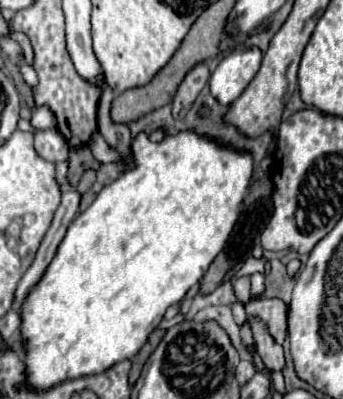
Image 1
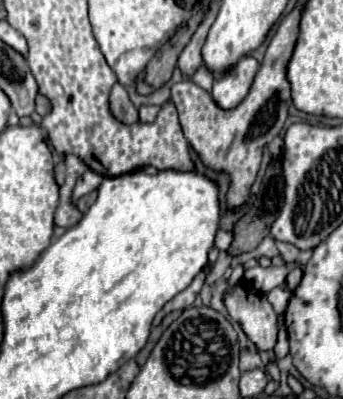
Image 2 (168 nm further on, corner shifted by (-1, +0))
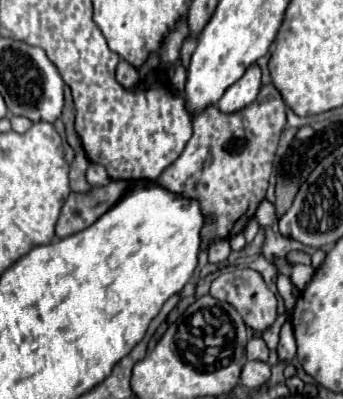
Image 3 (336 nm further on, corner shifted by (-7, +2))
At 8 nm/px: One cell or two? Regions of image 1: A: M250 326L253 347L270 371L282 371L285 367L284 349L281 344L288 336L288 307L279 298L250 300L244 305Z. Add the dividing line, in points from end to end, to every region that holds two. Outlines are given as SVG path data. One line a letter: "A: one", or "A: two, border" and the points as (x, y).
A: two, border (248, 316), (256, 315), (263, 321), (268, 332), (280, 344)

